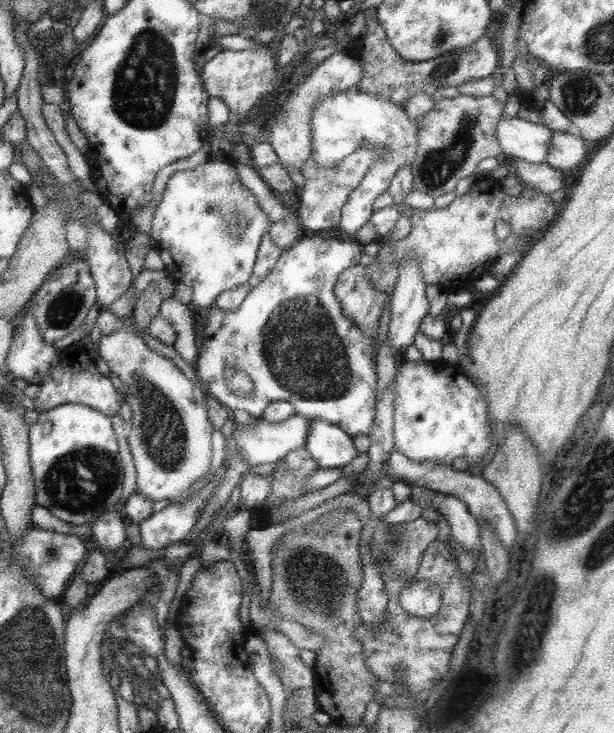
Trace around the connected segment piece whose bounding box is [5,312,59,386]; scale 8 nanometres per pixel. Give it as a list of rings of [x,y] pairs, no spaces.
[[[25,313],[22,324],[15,327],[12,346],[10,346],[8,356],[6,356],[5,365],[8,368],[8,377],[13,380],[24,380],[28,386],[39,385],[50,374],[52,366],[58,366],[56,361],[58,361],[59,350],[53,345],[44,343],[42,334],[38,329],[38,323],[34,321],[34,315]]]

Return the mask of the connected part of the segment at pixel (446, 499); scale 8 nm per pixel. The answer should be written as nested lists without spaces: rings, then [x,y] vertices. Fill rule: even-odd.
[[[440,494],[438,498],[440,498],[440,502],[435,510],[448,521],[451,539],[464,546],[468,552],[472,552],[477,559],[480,558],[481,528],[466,503],[454,495]]]

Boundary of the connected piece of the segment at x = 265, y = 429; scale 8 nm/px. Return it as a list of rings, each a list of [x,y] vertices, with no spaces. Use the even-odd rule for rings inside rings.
[[[294,414],[284,422],[270,424],[260,418],[252,425],[235,424],[234,435],[226,439],[226,459],[223,463],[228,464],[233,456],[242,457],[250,468],[262,466],[262,464],[274,464],[282,460],[288,453],[306,447],[306,437],[309,433],[310,421],[302,414]]]

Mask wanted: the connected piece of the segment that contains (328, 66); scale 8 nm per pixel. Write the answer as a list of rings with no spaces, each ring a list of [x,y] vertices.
[[[345,49],[334,51],[287,98],[288,104],[282,108],[282,114],[277,115],[274,125],[268,131],[268,142],[273,146],[278,162],[284,167],[284,170],[287,170],[287,173],[288,166],[291,166],[291,169],[299,169],[301,172],[301,166],[311,154],[310,115],[312,115],[312,109],[323,98],[357,85],[361,74],[362,65],[359,64],[356,57],[351,56]]]

